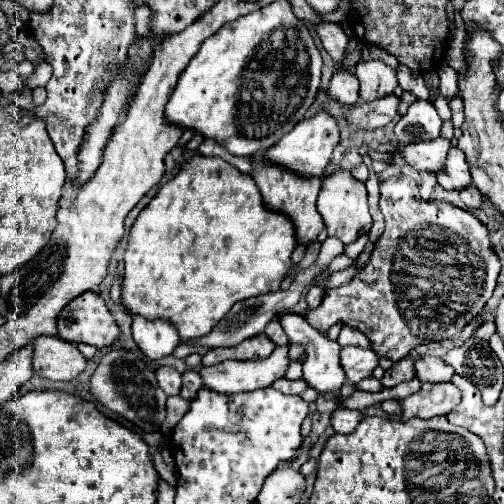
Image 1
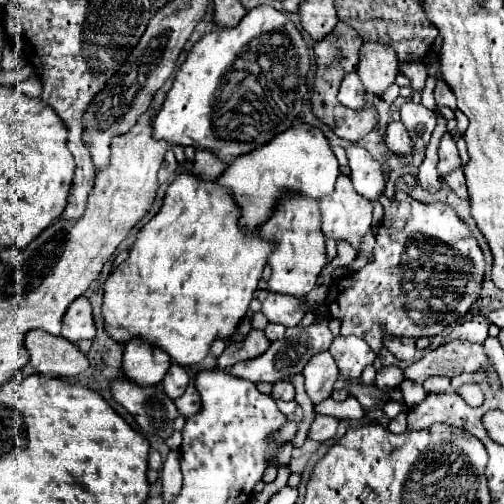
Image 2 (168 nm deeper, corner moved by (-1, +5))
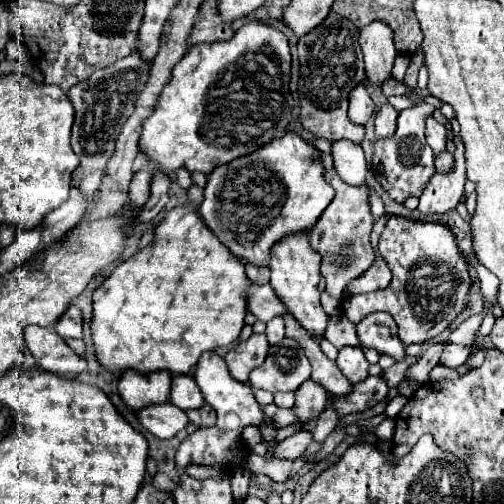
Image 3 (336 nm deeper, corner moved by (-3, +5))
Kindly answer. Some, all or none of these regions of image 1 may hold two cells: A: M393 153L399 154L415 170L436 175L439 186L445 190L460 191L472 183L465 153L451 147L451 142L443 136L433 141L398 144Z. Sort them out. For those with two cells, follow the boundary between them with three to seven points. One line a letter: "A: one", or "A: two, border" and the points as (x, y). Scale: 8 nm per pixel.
A: two, border (452, 147), (448, 151), (442, 167), (436, 174)

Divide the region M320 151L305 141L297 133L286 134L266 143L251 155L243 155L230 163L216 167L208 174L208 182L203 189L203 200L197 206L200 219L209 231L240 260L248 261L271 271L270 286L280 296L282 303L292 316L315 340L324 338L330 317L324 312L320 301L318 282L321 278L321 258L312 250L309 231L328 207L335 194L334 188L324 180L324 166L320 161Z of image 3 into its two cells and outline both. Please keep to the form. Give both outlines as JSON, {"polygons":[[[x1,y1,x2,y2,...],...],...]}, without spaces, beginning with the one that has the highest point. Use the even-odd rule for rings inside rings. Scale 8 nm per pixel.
{"polygons":[[[297,133,286,134,266,143,251,155,243,155,230,163,216,167,208,174,208,182,203,189,203,200,197,206,200,219,209,231,240,260,259,267,267,267,272,248,288,235,298,232,309,233,328,207,335,194,334,188,324,180,324,166,320,161,320,151,305,141]],[[298,232,288,235,274,245,268,268,271,271,270,286,280,296,282,303,291,311,292,316,300,323,315,340,324,338,330,317,324,312,320,301,320,291,318,282,321,278,320,273,321,258,318,252,312,250,309,240,309,233]]]}

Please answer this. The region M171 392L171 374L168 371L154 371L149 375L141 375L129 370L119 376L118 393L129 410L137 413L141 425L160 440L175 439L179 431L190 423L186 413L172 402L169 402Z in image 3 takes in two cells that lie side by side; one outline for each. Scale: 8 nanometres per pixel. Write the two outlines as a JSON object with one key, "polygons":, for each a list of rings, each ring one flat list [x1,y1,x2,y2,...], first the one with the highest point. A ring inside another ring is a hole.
{"polygons":[[[129,370,119,376,118,393,129,410,139,413,150,404,169,402,171,374,168,371,154,371,141,375]],[[172,402,150,404,137,413,141,425,160,440,175,439,190,423,186,413]]]}

